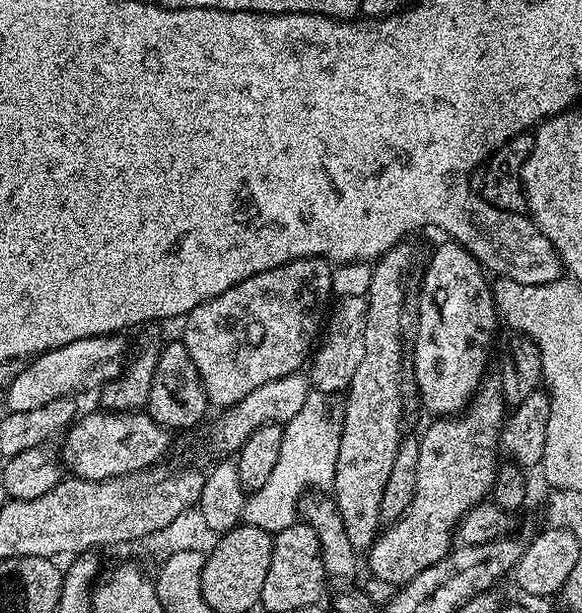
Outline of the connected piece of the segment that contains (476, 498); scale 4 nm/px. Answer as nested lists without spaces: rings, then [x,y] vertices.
[[[484,375],[475,396],[462,412],[432,419],[432,424],[421,432],[413,502],[409,502],[409,510],[405,510],[401,519],[380,531],[365,556],[366,567],[367,564],[371,567],[380,585],[405,585],[417,578],[421,570],[429,570],[433,562],[441,562],[453,547],[459,519],[473,506],[488,499],[495,485],[495,470],[501,460],[503,425],[509,412],[501,375],[491,375]]]

